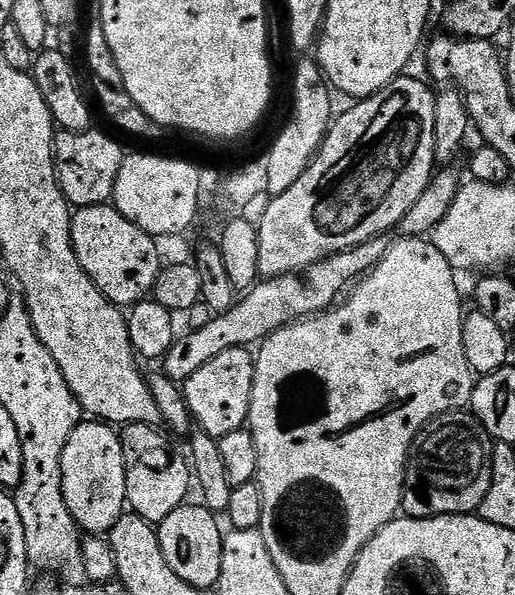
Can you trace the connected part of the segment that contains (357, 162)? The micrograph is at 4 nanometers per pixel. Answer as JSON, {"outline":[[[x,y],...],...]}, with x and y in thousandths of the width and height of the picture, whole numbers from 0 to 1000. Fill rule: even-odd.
{"outline":[[[784,124],[732,160],[683,173],[683,182],[645,207],[588,296],[561,319],[532,331],[511,365],[499,370],[505,466],[586,459],[647,424],[668,424],[672,417],[726,403],[730,397],[757,392],[757,383],[773,385],[781,378],[786,360],[794,360],[810,333],[837,311],[849,282],[841,245],[845,163],[847,156],[835,155],[817,136]]]}

